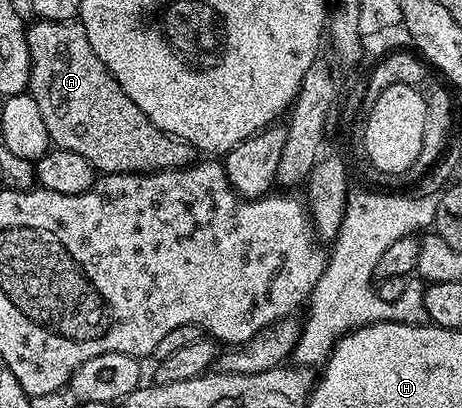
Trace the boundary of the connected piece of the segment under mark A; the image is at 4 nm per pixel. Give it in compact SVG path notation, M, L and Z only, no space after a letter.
M36 19L34 23L27 28L27 45L29 46L29 58L31 59L29 95L37 102L37 106L41 110L41 115L45 117L45 130L49 130L49 138L54 147L73 150L73 154L81 154L96 170L103 174L113 172L164 172L165 170L173 170L174 168L186 168L188 164L196 163L197 149L195 147L189 142L185 142L181 138L177 138L173 134L161 130L153 122L149 122L149 118L143 113L141 106L137 106L137 102L133 102L133 98L129 98L129 94L125 94L125 90L121 90L119 83L117 83L110 72L104 68L101 58L97 58L97 54L93 54L93 46L89 46L89 34L85 34L83 25L79 23L78 19Z

